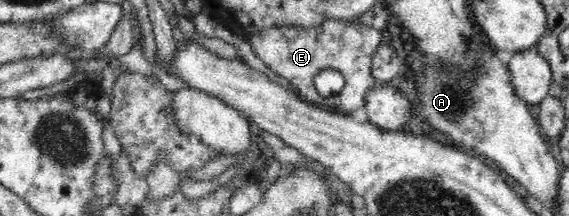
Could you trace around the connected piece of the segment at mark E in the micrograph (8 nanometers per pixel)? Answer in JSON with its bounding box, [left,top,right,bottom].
[250,19,382,116]

